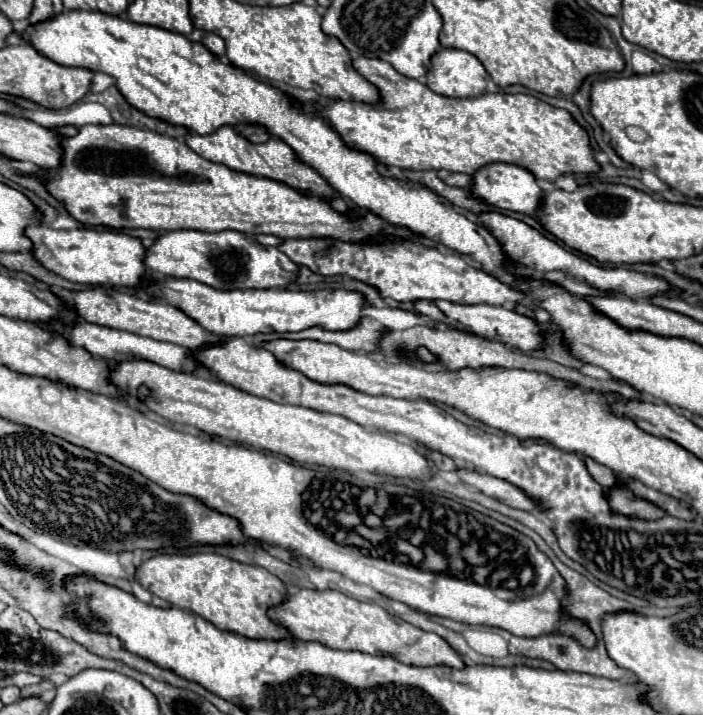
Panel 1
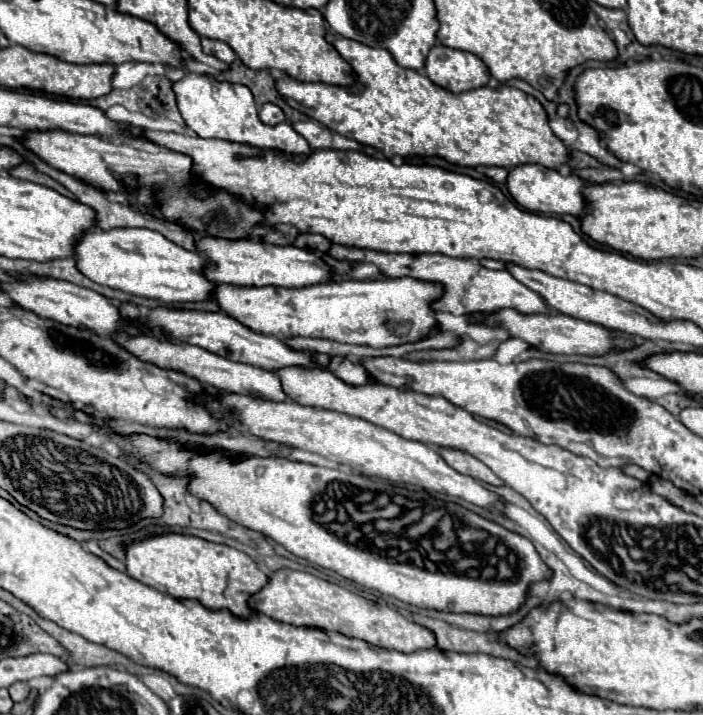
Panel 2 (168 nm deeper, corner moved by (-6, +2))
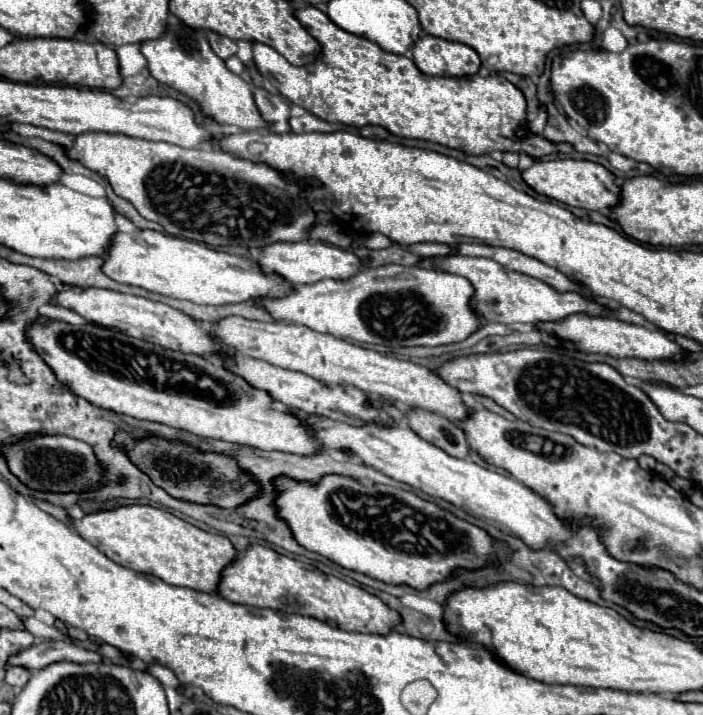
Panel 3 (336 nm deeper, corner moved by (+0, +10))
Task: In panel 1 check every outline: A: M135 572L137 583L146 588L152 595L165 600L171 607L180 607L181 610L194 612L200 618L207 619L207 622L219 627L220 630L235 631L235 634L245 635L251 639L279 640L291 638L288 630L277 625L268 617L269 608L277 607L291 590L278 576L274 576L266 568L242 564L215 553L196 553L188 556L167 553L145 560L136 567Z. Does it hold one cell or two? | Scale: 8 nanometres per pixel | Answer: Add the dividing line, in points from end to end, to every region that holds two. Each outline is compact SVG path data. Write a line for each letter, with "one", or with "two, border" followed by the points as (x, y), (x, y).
A: one

